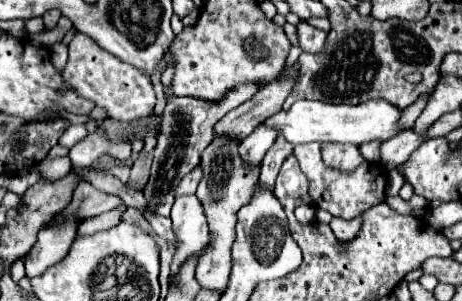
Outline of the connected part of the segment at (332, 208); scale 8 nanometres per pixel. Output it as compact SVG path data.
M317 142L295 146L295 158L301 164L301 170L305 172L309 180L309 196L311 204L315 208L323 208L339 218L355 218L363 210L379 204L385 200L385 184L387 184L387 170L379 164L363 164L357 168L355 174L341 174L323 164L321 156L321 144Z

